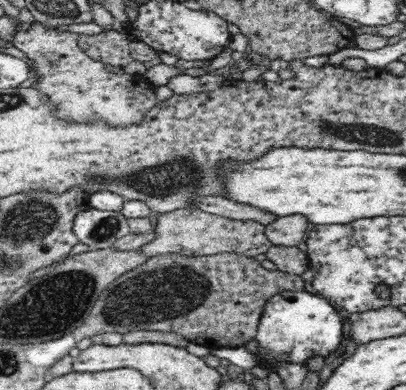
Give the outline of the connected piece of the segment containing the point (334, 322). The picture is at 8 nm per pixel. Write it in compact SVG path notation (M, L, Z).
M306 290L279 291L264 303L259 317L256 340L260 342L260 363L271 367L268 360L306 362L310 354L328 355L342 341L342 317L332 304Z

